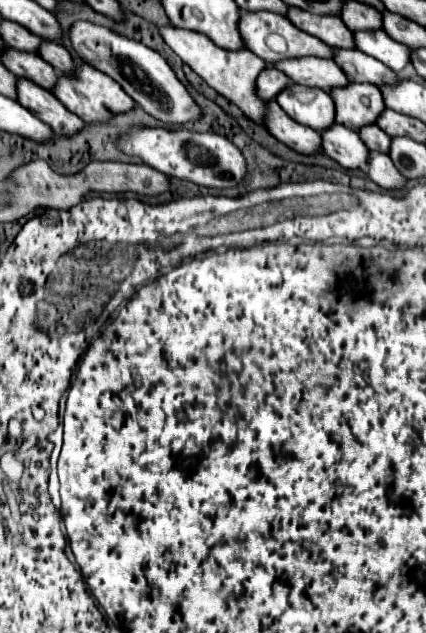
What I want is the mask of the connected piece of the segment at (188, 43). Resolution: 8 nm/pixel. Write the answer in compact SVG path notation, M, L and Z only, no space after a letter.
M172 24L158 26L158 30L160 30L160 36L164 38L164 42L208 86L212 86L218 94L222 94L224 98L228 98L230 102L234 102L248 118L252 118L254 122L264 124L264 102L256 96L256 86L254 86L256 76L266 66L266 62L262 62L262 58L258 58L256 54L252 54L248 48L242 48L242 50L226 50L226 48L220 48L210 38L206 38L206 34L192 32L192 30L184 30L184 28L176 28Z

